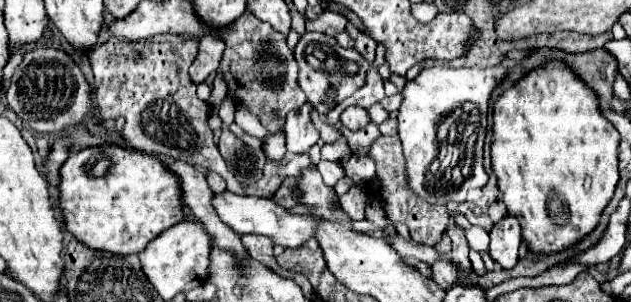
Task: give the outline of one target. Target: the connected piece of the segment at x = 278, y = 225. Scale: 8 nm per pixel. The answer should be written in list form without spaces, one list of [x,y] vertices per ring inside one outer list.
[[[223,191],[223,193],[213,195],[213,207],[215,207],[219,219],[227,227],[231,227],[235,233],[239,233],[239,235],[245,235],[245,233],[265,235],[275,245],[281,245],[281,247],[293,247],[293,249],[299,247],[301,243],[311,239],[317,225],[321,225],[319,219],[313,219],[309,215],[291,215],[291,213],[287,213],[283,207],[273,203],[273,199],[235,195],[231,191]]]

